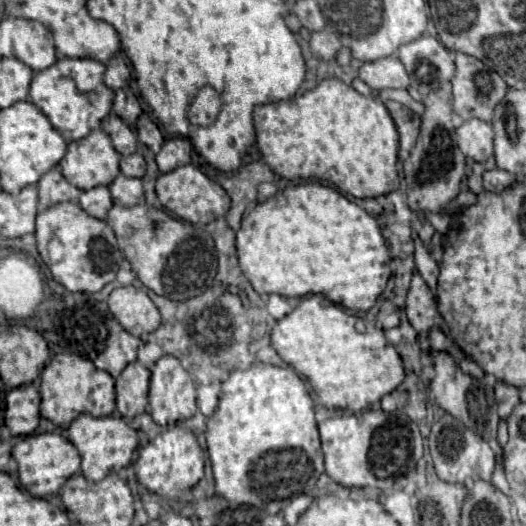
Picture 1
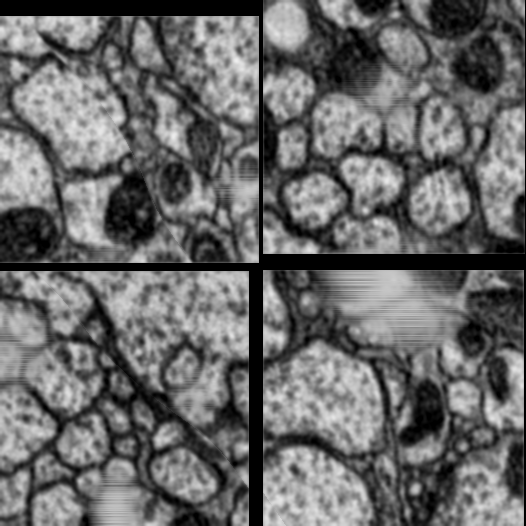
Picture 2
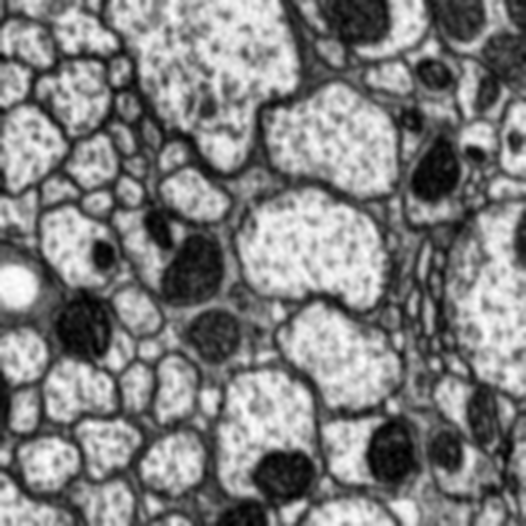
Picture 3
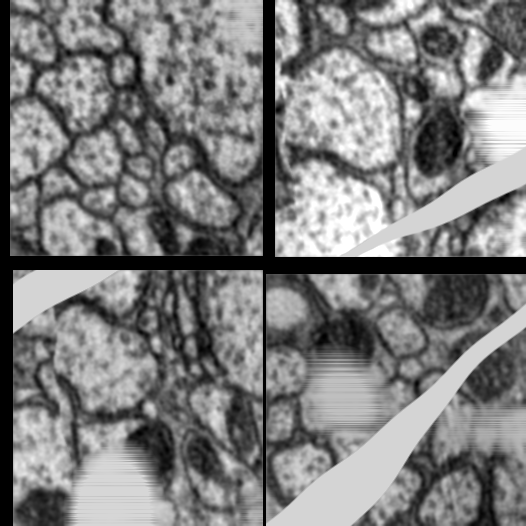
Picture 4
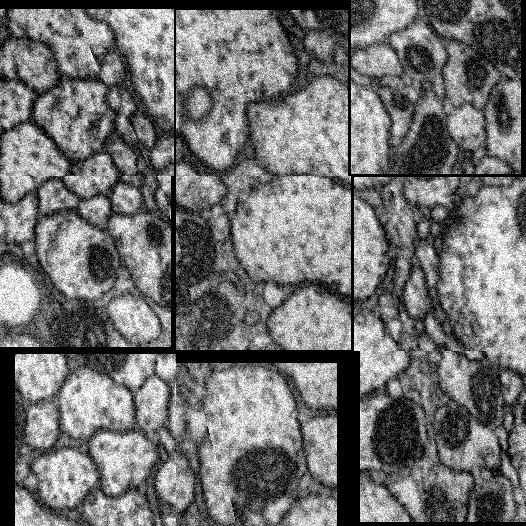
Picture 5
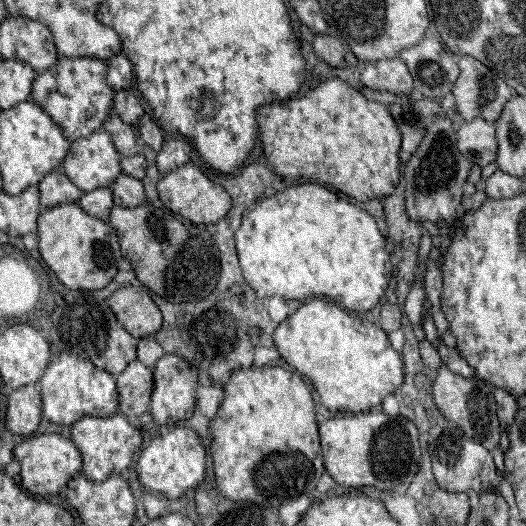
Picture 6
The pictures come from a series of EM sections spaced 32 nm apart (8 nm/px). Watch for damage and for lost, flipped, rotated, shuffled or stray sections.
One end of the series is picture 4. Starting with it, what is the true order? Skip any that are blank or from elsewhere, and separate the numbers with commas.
4, 3, 6, 5, 1, 2

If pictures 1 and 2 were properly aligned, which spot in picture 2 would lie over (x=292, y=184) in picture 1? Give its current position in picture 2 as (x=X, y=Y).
(x=281, y=444)

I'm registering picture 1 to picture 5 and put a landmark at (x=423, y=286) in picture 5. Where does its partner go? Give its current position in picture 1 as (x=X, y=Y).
(x=425, y=297)

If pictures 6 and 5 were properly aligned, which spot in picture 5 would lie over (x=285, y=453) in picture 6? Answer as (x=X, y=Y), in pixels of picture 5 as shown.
(x=267, y=452)

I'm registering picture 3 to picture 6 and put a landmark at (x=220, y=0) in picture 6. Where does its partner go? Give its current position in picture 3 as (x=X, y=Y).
(x=220, y=0)

